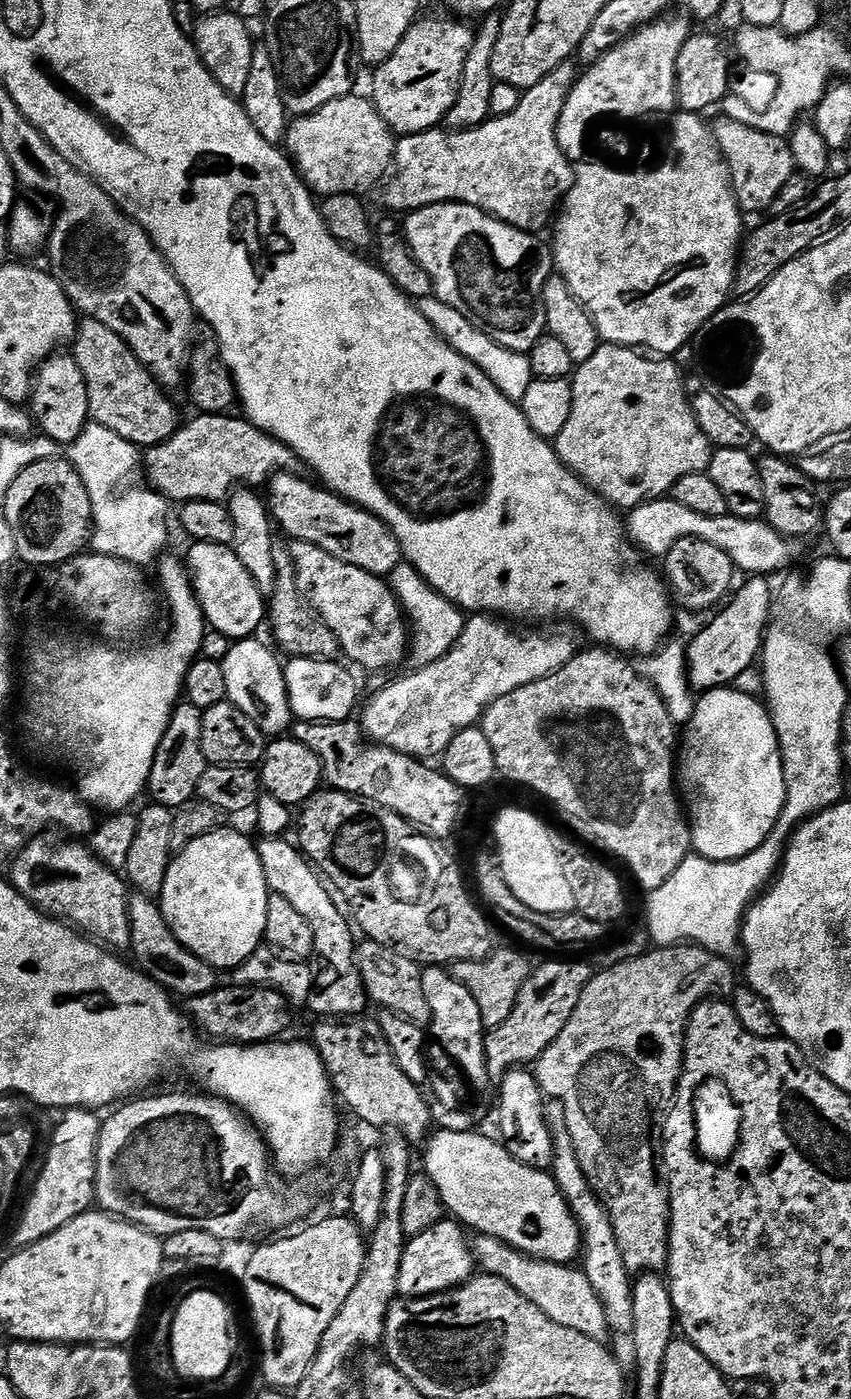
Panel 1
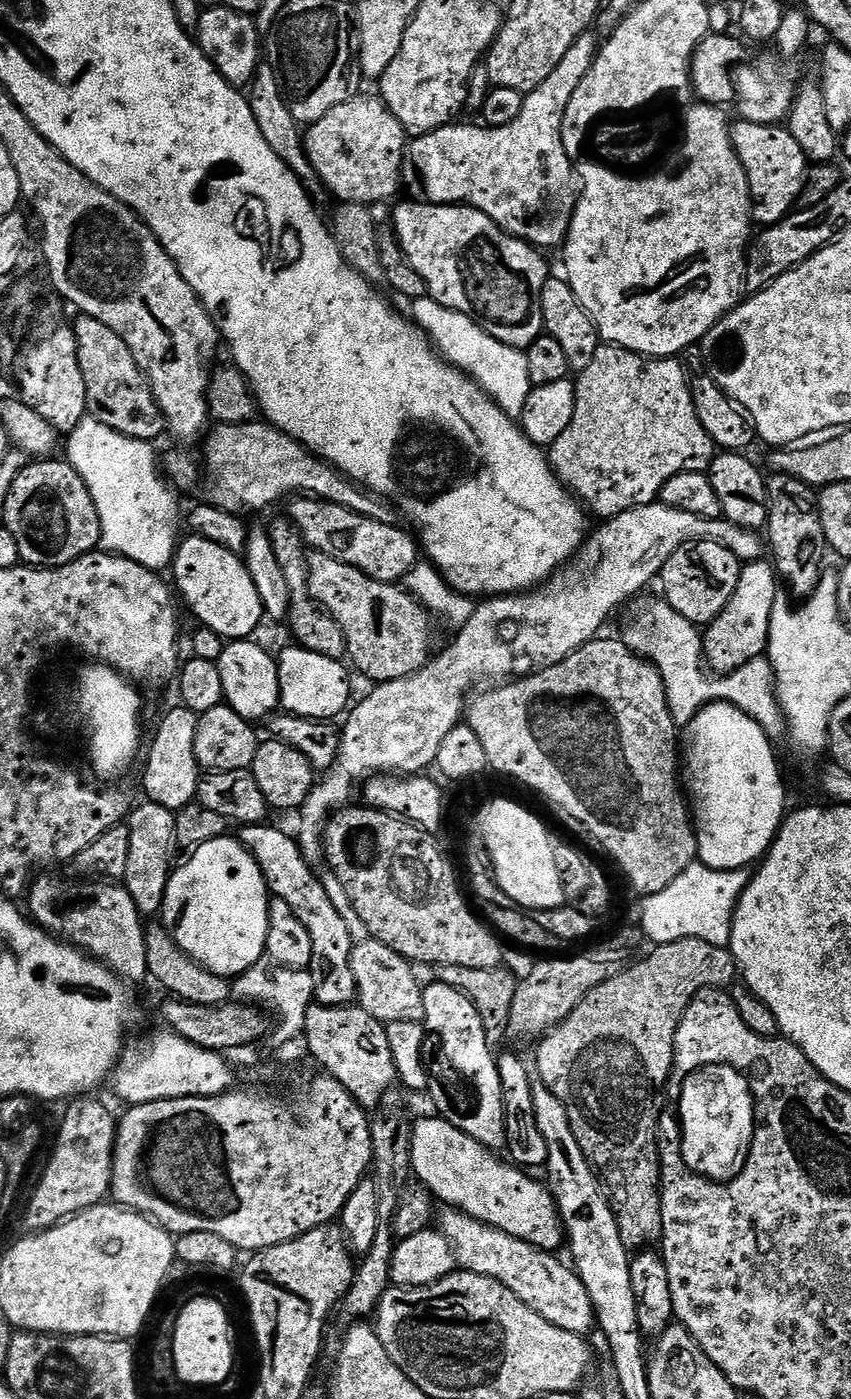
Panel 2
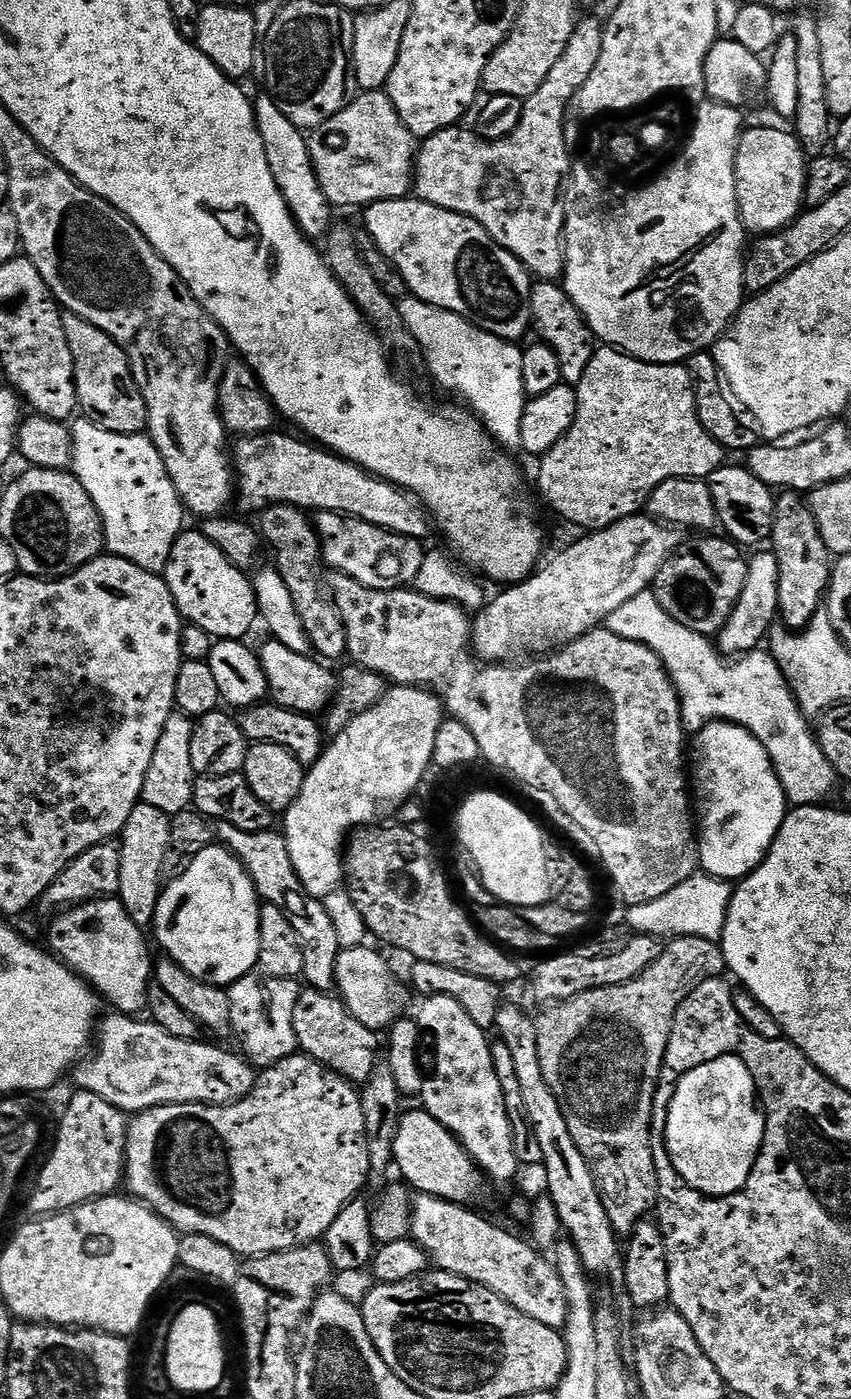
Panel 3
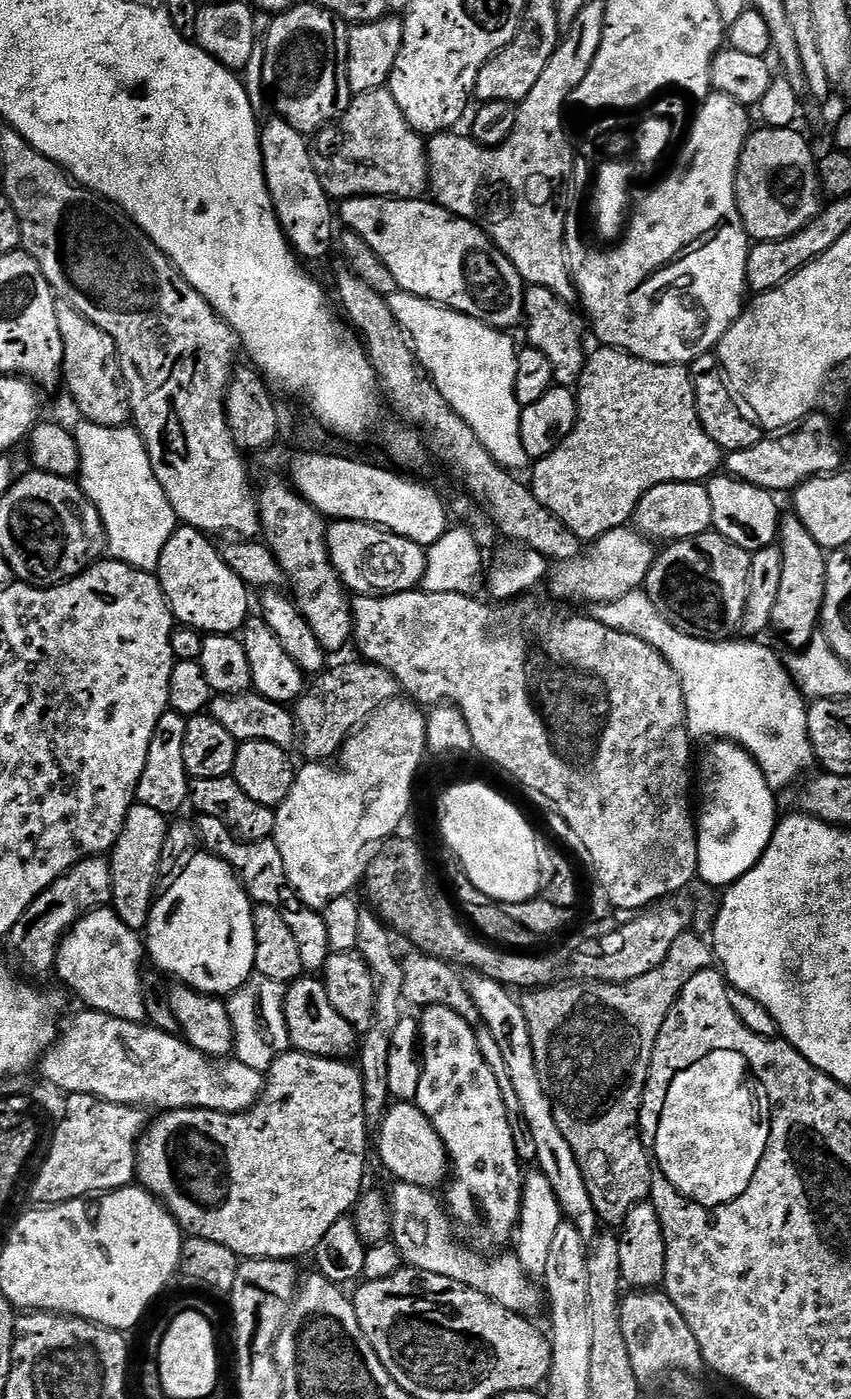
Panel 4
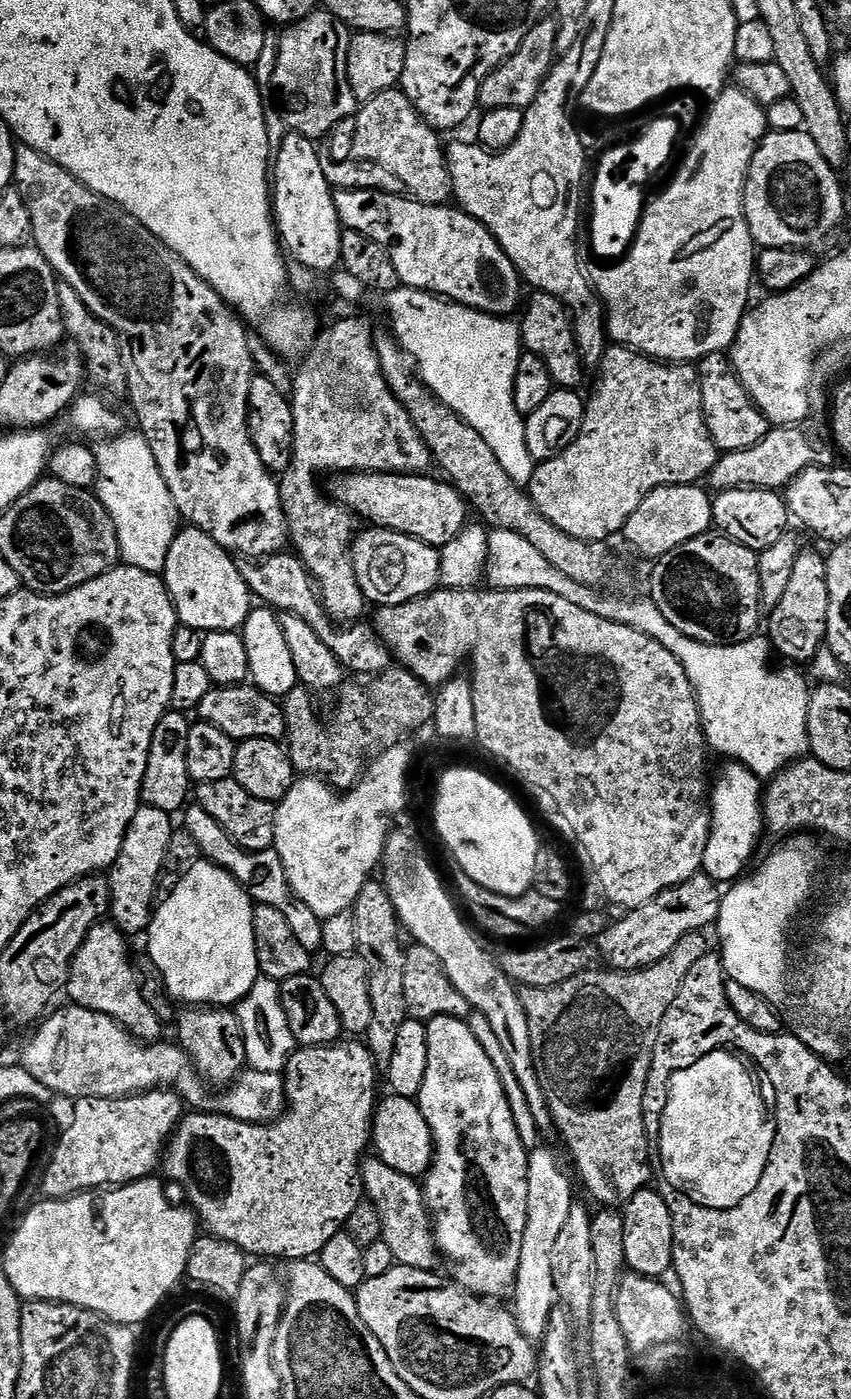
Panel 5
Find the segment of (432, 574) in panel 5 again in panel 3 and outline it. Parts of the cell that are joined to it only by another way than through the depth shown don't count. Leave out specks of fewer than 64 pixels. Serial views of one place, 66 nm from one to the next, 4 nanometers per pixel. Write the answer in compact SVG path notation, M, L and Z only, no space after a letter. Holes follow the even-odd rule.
M337 512L315 513L314 523L316 535L320 538L323 563L332 572L344 572L350 578L362 582L362 586L374 590L408 588L422 567L425 545L409 536L400 536L397 532L388 532Z

